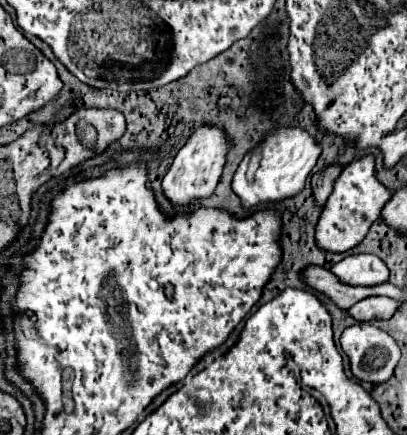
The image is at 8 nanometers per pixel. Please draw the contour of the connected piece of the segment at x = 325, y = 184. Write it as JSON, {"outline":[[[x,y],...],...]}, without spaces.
{"outline":[[[330,166],[330,168],[324,168],[322,172],[312,176],[312,196],[314,196],[314,202],[318,206],[326,204],[326,200],[332,194],[334,182],[340,176],[340,172],[342,172],[340,166]]]}

